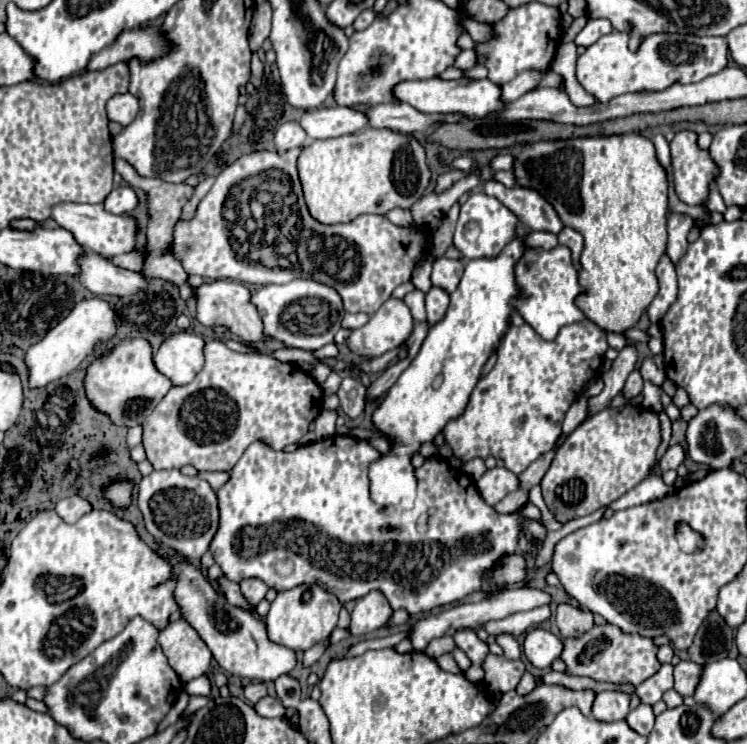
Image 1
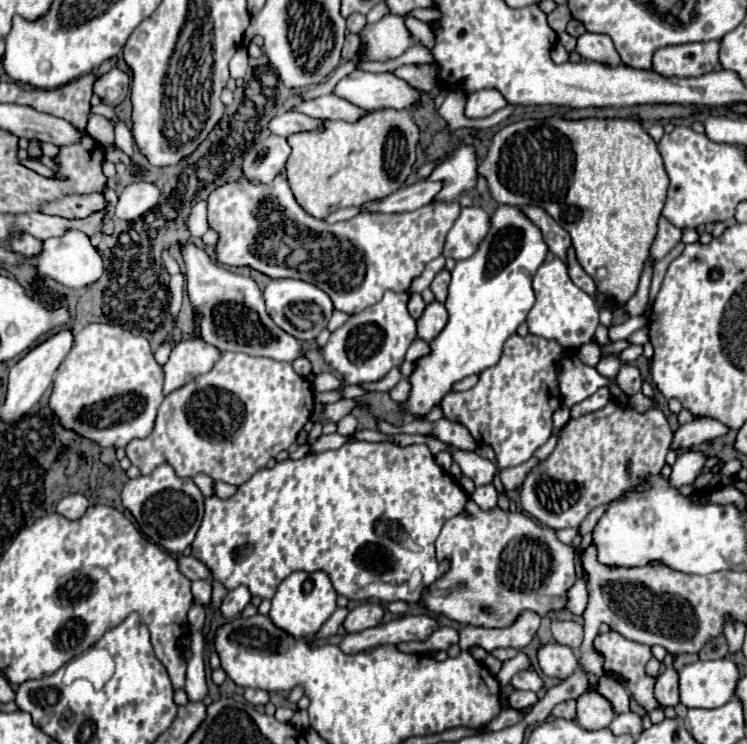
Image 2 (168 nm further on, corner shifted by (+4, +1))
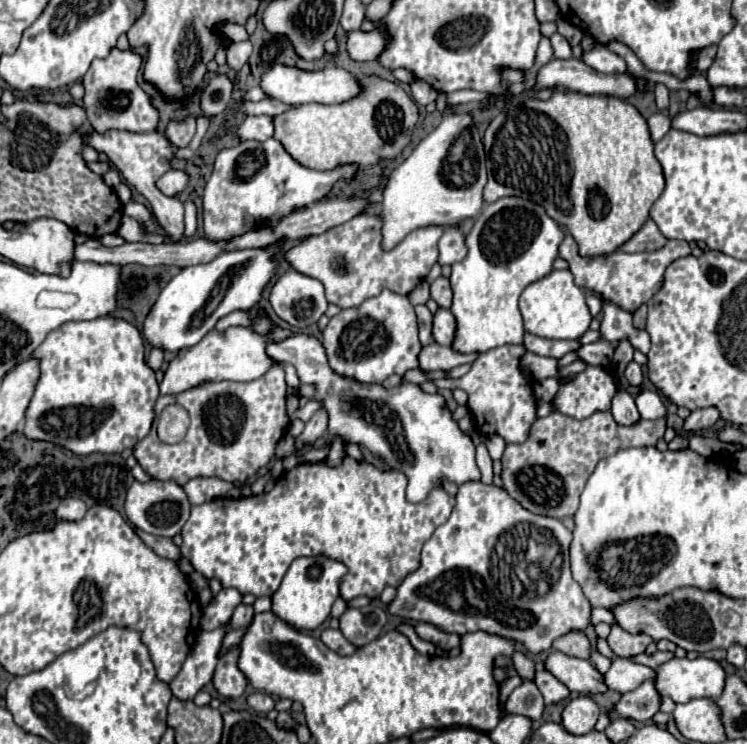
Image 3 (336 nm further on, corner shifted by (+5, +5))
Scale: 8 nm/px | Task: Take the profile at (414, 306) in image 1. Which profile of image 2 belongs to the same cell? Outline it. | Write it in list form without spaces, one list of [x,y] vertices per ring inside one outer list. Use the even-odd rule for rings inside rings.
[[[410,294],[410,300],[408,300],[408,312],[410,312],[412,318],[418,318],[418,316],[422,314],[424,306],[426,306],[426,302],[422,300],[420,294]]]

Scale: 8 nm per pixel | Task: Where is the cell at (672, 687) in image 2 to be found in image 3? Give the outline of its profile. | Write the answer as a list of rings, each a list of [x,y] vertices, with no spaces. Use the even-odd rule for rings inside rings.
[[[653,680],[643,682],[639,688],[621,694],[619,702],[607,710],[609,720],[615,718],[627,718],[627,720],[637,720],[637,722],[645,722],[651,720],[653,714],[659,710],[661,704],[661,696],[653,686]]]

